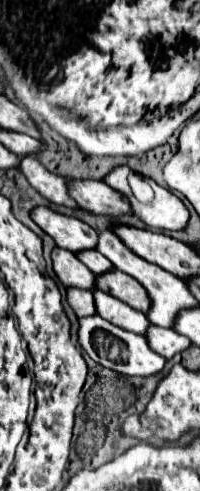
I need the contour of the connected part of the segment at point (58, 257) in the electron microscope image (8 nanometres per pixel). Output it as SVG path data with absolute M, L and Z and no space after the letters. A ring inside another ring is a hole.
M54 248L52 262L56 276L66 288L82 288L92 292L96 290L96 274L90 272L80 260L76 260L76 254L62 248Z

